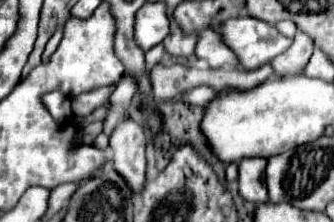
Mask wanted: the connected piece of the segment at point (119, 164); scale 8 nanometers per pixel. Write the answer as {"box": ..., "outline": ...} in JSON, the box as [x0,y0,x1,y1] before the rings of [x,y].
{"box":[110,120,146,194],"outline":[[[134,120],[118,122],[110,136],[110,156],[114,170],[126,180],[134,194],[146,184],[146,134]]]}

